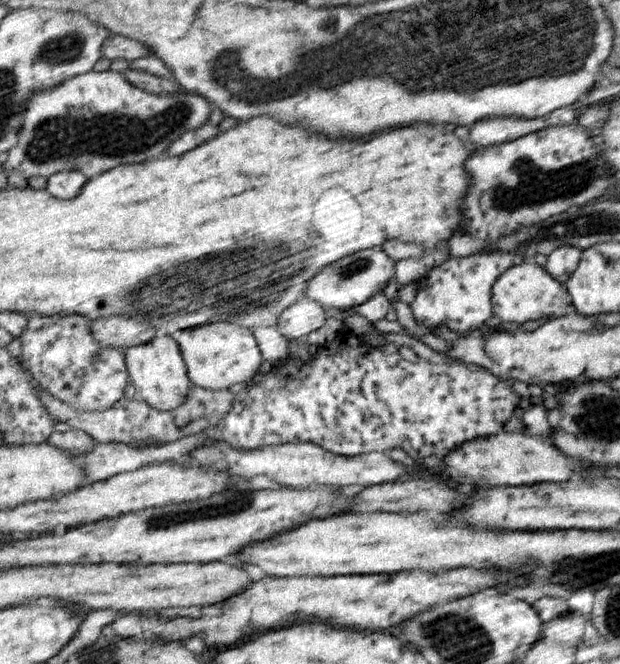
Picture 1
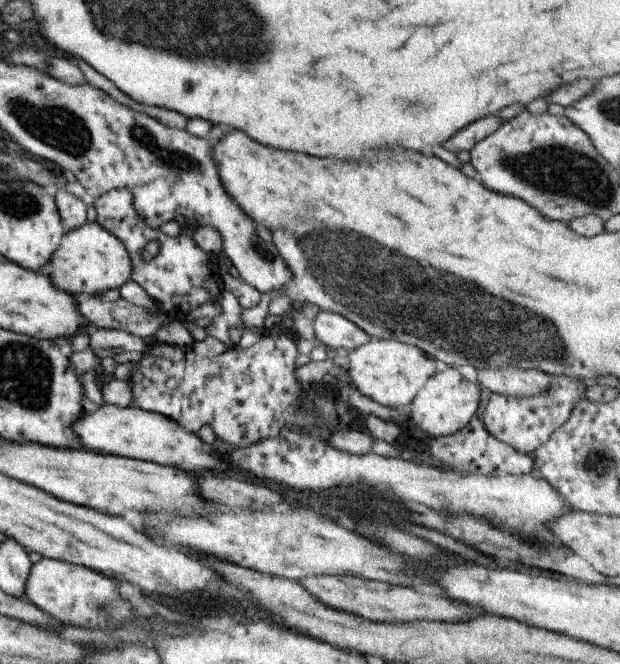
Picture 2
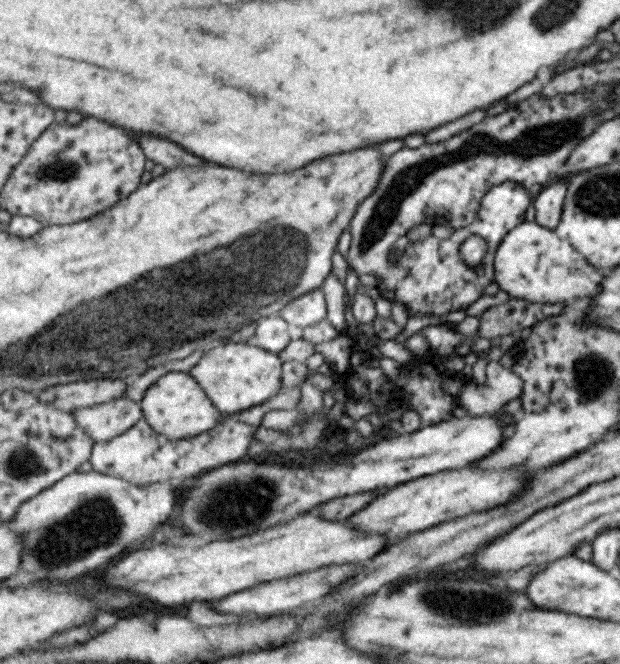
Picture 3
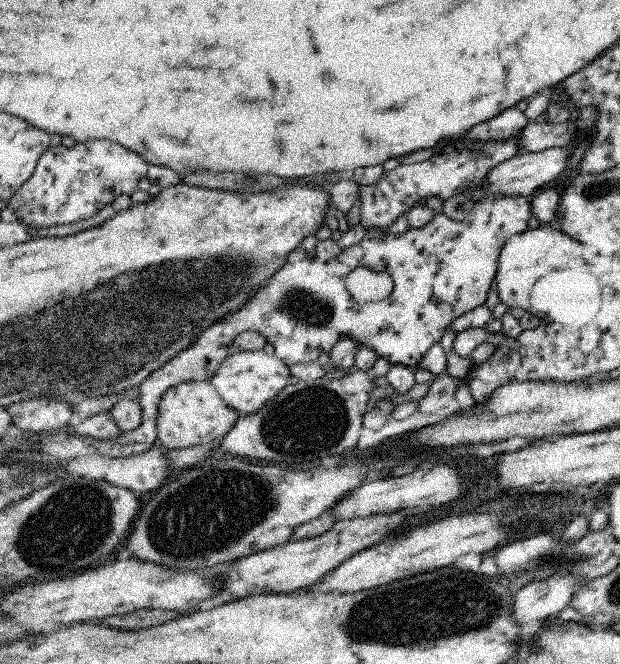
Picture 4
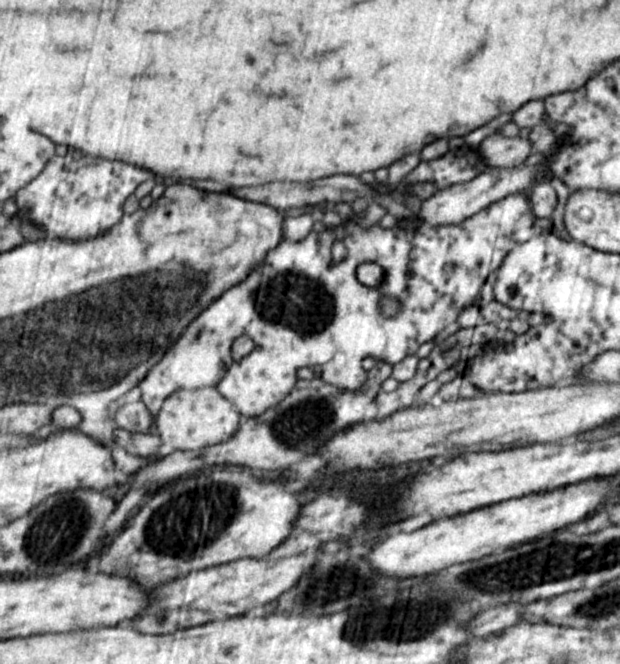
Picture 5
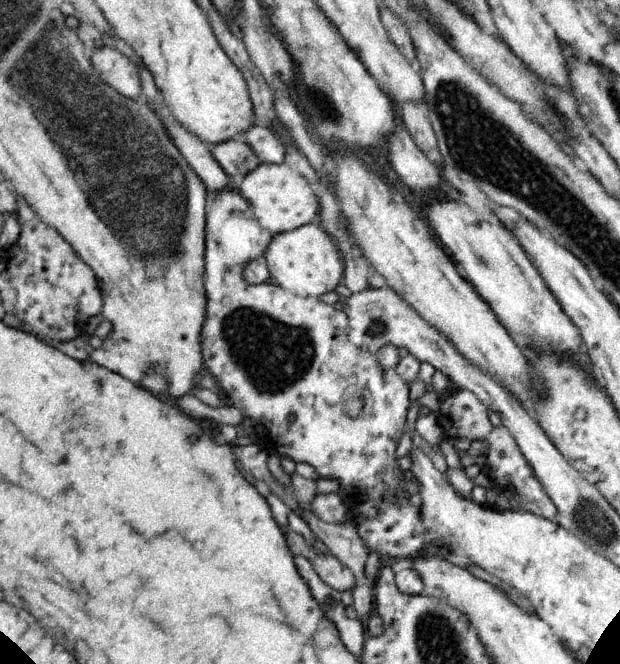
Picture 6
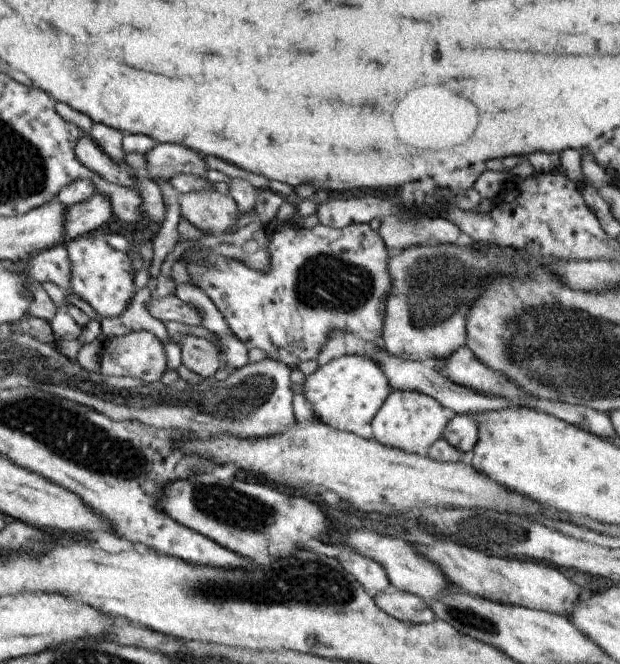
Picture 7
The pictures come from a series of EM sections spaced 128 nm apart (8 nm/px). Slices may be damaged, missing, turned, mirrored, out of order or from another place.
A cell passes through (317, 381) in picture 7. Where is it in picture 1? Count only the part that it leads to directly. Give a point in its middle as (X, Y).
(222, 355)

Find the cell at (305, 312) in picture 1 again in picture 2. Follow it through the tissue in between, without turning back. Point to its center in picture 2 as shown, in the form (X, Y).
(331, 330)

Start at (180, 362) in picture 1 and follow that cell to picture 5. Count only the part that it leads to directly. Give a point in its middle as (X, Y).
(194, 420)

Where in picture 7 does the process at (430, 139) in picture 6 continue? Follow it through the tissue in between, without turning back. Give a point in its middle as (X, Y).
(364, 571)

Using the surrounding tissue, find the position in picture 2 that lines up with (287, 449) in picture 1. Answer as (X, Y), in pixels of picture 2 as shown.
(312, 451)

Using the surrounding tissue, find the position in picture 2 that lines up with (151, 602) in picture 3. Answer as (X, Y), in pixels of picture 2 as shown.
(468, 602)

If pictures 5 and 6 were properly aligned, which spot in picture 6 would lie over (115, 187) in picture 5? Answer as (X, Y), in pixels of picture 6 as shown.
(66, 327)

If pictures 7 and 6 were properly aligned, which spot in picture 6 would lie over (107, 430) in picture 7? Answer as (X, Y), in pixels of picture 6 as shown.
(529, 379)

